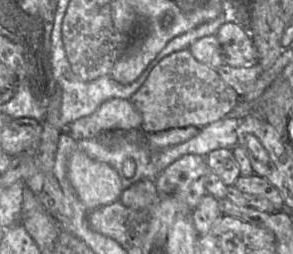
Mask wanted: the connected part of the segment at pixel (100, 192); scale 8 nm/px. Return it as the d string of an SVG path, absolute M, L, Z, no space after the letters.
M75 150L69 154L66 177L88 210L110 204L124 190L122 178L110 165Z

